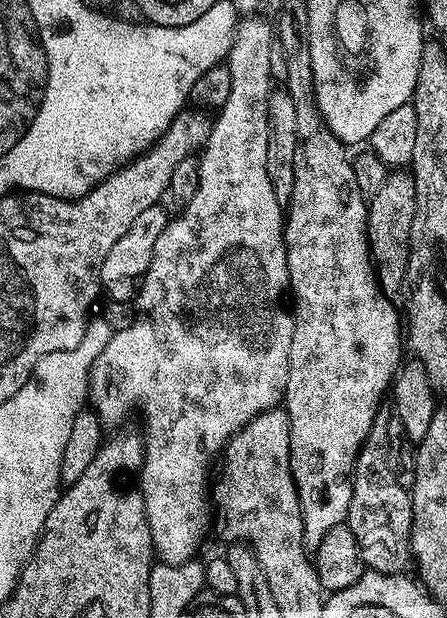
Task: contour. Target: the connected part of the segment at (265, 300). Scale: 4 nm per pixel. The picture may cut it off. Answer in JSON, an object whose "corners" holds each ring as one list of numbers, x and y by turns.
{"corners":[[259,18,240,19,236,28,236,34,233,36,233,41,229,45,227,52,229,52,229,61,226,61,225,67,230,72,231,85,229,96,224,104,220,107,217,118,214,117,210,125,209,137,203,146,203,151,199,156,199,180,198,189,189,201,183,204,182,210,178,216,174,215,170,219,169,225,163,230,163,234,159,234,159,239,155,241,155,254,151,254,151,266,145,275,140,277,139,284,141,289,137,292,137,302,135,301,136,319,125,330,114,331,113,337,107,342,107,346,103,346,103,354,99,354,99,358,95,358,95,362,89,371,89,393,87,395,88,403,91,405,92,411,96,412,97,417,100,418,102,425,109,426,109,424,117,424,113,426,121,426,125,419,138,408,141,411,141,416,145,419,145,428,143,427,143,439,145,441,145,461,141,464,139,473,139,494,145,499,145,522,151,530,151,538,153,539,153,550,158,561,167,564,182,564,188,560,194,559,198,555,197,551,201,548,201,543,205,540,205,527,209,524,209,512,205,509,205,487,210,487,211,476,209,480,209,460,216,461,219,453,224,449,225,445,229,443,229,439,238,432,239,429,247,422,251,422,251,418,255,418,259,414,263,414,267,410,278,407,285,399,285,387,287,386,287,370,289,369,289,355,291,354,291,338,293,337,293,317,290,309,281,299,286,299,287,289,289,286,289,271,287,270,287,254,285,253,285,227,283,217,283,205,281,205,275,198,275,190,271,190,271,178,267,178,267,134,269,133,269,95,273,89,273,81,271,79,271,65,270,53,271,48,275,44,275,32,272,25,269,25]]}

